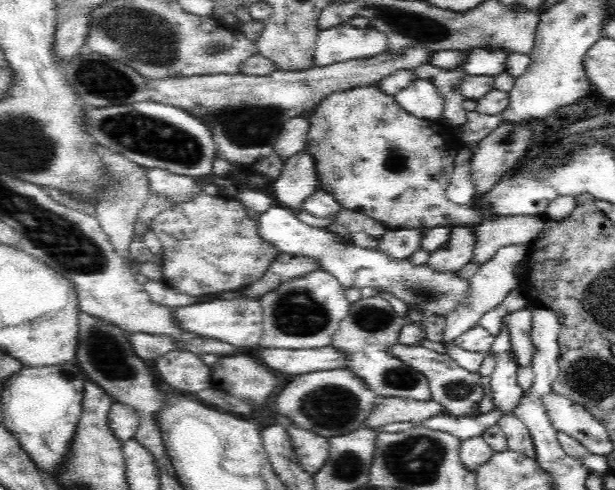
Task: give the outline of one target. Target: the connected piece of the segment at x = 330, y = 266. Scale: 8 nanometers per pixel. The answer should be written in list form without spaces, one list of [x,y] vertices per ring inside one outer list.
[[[271,206],[269,210],[260,214],[257,223],[259,223],[259,235],[275,245],[279,254],[313,258],[322,270],[335,276],[346,290],[373,287],[378,293],[393,294],[410,308],[418,308],[427,316],[437,315],[443,319],[447,318],[453,308],[463,305],[472,294],[470,280],[467,278],[459,278],[454,272],[438,272],[428,263],[417,266],[411,262],[411,257],[394,260],[378,248],[363,248],[351,241],[345,241],[341,235],[303,223],[298,215],[287,207]]]

